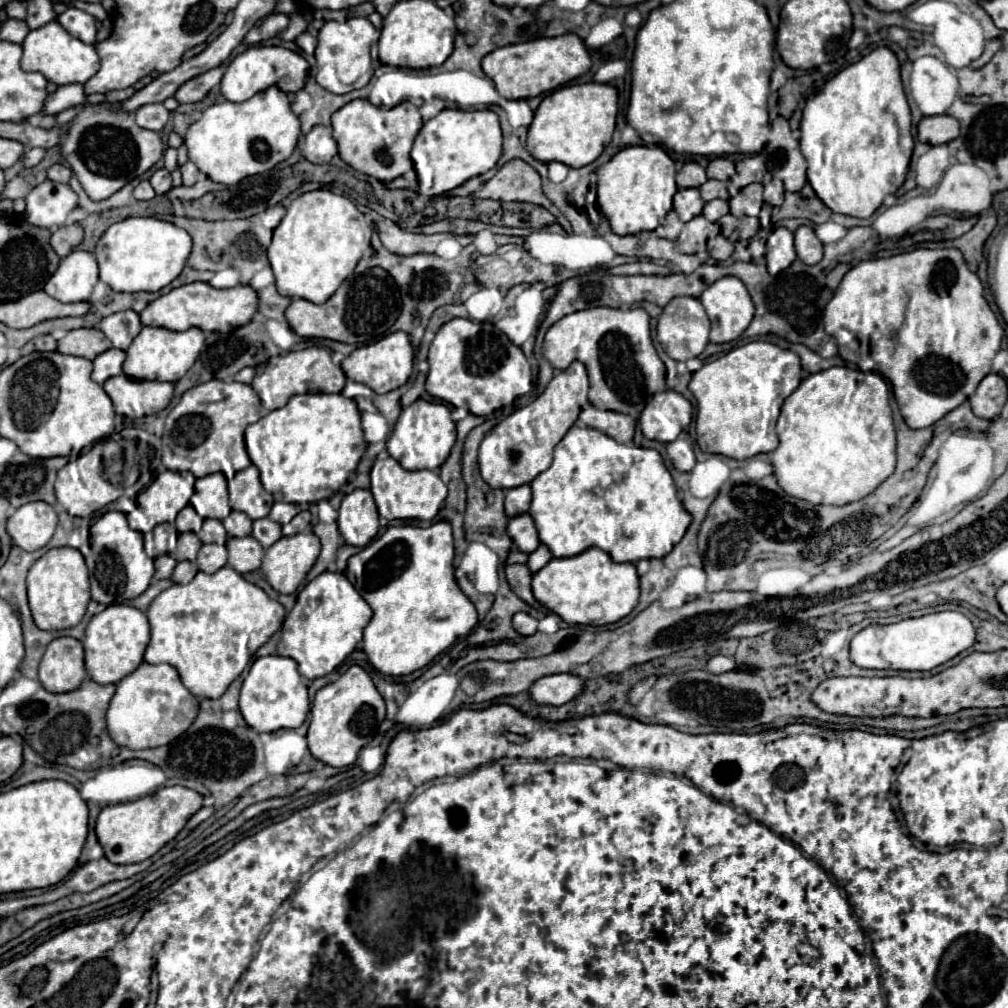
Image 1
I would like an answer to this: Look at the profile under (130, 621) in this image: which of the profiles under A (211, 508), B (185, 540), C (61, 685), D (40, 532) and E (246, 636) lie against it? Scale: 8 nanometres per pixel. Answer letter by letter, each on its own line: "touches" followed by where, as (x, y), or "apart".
A: apart
B: apart
C: touches (83, 657)
D: apart
E: touches (150, 634)

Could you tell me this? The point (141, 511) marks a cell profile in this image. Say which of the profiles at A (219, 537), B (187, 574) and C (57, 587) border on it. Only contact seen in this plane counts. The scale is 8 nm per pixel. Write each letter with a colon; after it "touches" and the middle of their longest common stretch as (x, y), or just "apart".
A: apart
B: apart
C: apart

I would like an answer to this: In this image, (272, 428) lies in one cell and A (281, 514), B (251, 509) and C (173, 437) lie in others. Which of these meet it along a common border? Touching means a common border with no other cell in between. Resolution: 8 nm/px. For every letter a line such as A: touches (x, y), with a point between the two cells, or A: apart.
A: touches (289, 502)
B: touches (262, 483)
C: touches (245, 430)

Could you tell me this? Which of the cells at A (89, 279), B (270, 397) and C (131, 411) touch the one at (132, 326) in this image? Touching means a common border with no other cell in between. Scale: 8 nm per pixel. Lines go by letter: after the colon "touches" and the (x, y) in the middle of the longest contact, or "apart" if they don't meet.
A: apart
B: apart
C: apart

